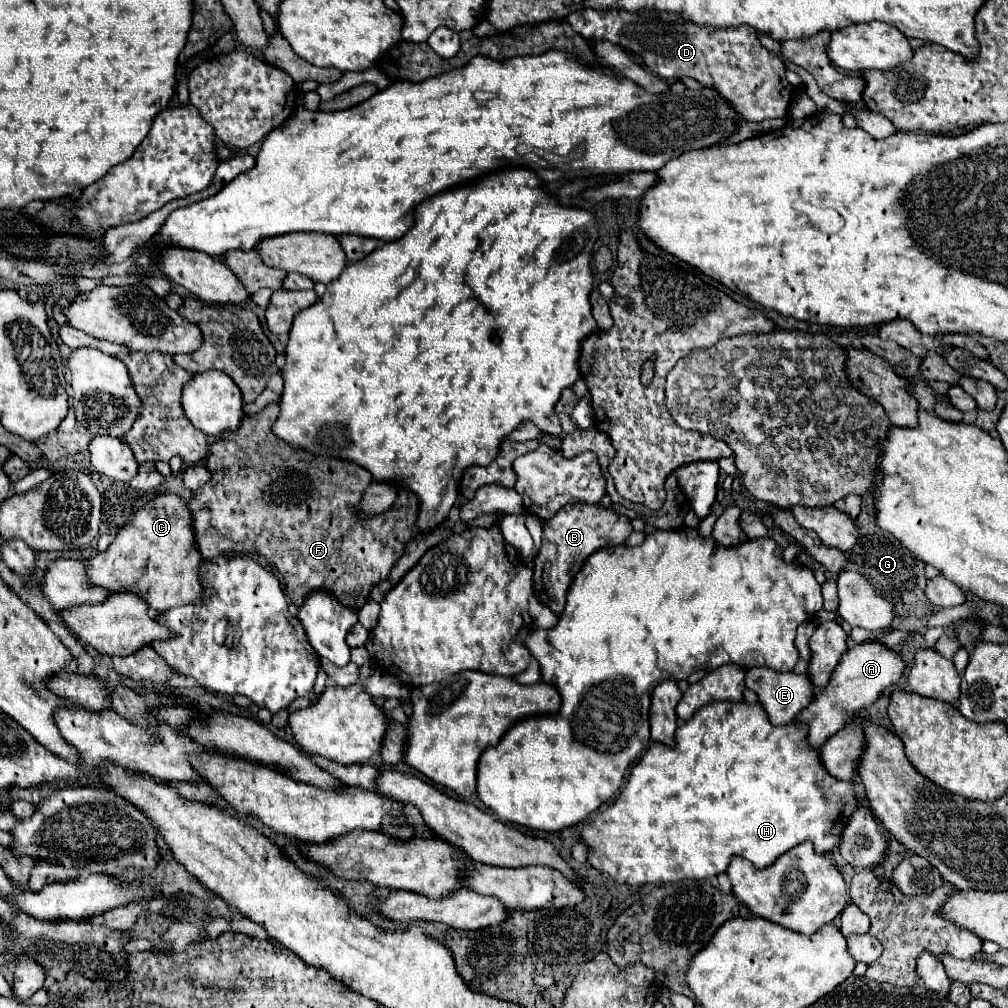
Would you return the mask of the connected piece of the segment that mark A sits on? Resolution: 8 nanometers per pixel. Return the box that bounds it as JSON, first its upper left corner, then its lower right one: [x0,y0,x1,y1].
[795,641,905,747]

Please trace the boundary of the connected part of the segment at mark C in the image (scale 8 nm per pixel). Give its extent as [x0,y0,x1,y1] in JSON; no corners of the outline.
[87,493,203,613]

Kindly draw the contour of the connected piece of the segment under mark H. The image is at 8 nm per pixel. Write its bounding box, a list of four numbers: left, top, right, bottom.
[583,703,857,885]

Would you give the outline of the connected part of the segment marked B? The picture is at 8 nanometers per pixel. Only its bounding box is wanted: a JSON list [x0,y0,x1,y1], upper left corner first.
[533,503,633,615]

